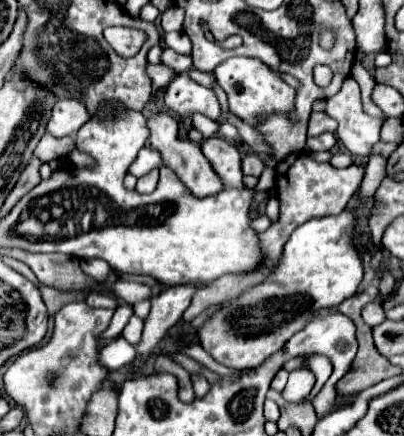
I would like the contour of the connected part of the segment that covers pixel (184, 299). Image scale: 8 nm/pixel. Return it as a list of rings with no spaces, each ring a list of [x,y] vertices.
[[[188,283],[188,285],[168,287],[168,289],[164,289],[152,297],[152,301],[150,301],[152,309],[144,321],[142,341],[136,349],[136,353],[138,353],[136,361],[132,363],[134,367],[140,367],[144,363],[144,359],[152,353],[152,349],[168,333],[168,329],[182,319],[182,313],[190,305],[194,291],[196,291],[196,285]]]

